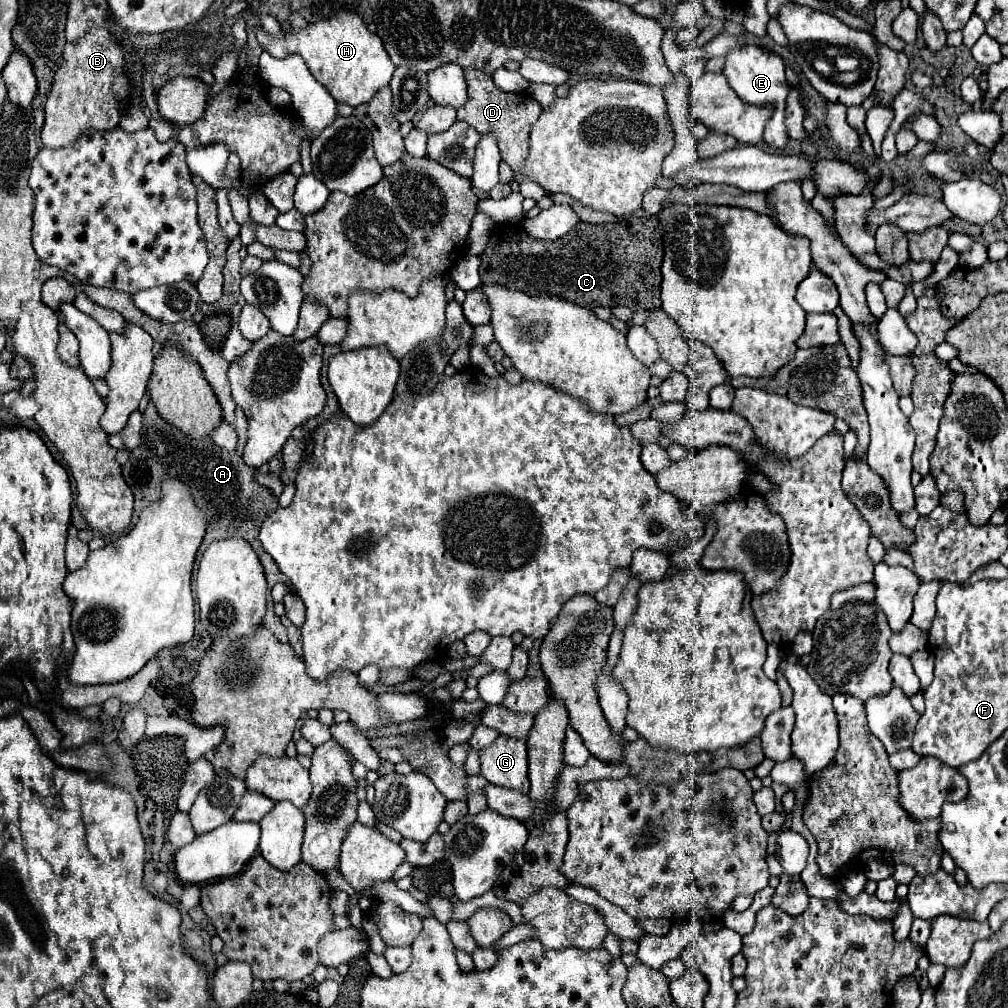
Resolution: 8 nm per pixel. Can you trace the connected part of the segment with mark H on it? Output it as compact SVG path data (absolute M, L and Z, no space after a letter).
M352 11L339 12L316 24L310 24L306 30L284 32L280 38L268 36L262 28L258 28L256 38L262 48L270 54L276 54L276 58L286 54L300 54L312 76L334 96L334 100L350 106L364 104L380 88L386 88L396 68L388 58L378 34L372 34L364 20Z

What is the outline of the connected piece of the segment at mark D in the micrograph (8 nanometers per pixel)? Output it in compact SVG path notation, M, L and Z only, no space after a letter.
M466 68L464 70L464 78L468 82L468 100L466 100L464 106L458 108L458 120L468 122L480 134L494 134L496 140L498 140L498 148L500 148L502 160L514 170L516 182L520 184L520 194L524 198L540 200L542 196L546 196L542 186L538 182L534 182L532 178L524 178L520 174L520 170L522 170L522 166L526 162L526 156L528 156L528 136L530 136L530 130L532 130L534 122L542 114L540 104L530 96L530 92L504 92L504 90L500 90L494 84L492 74L486 74L482 70Z

